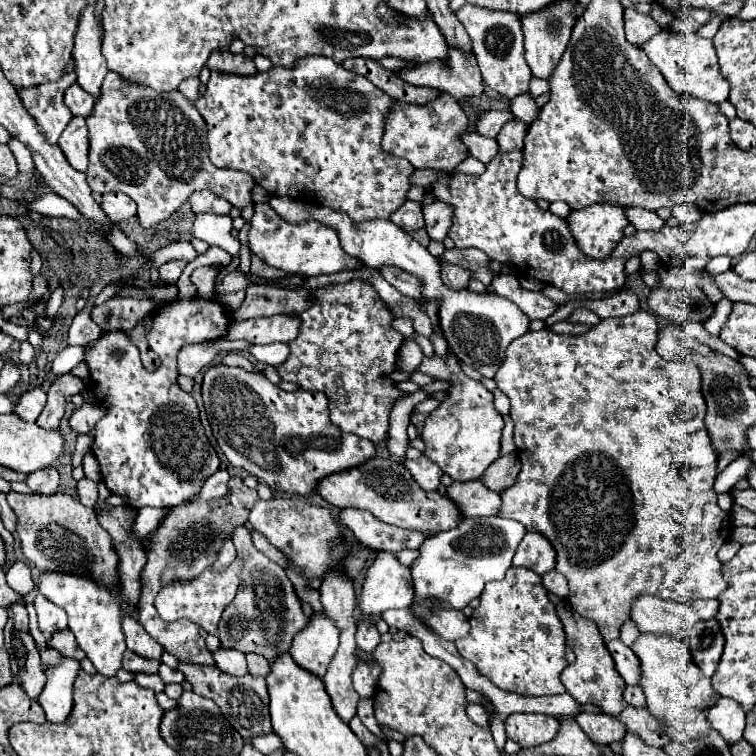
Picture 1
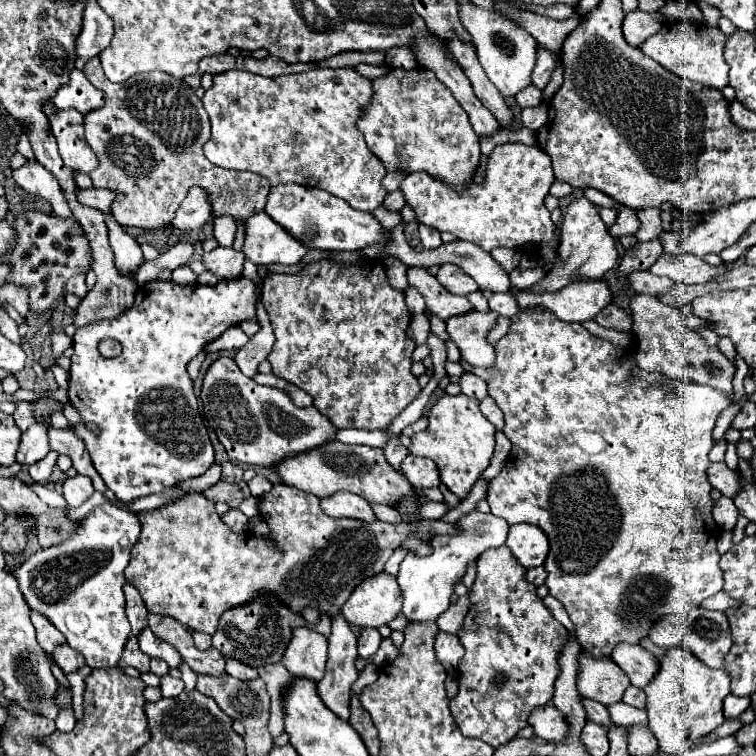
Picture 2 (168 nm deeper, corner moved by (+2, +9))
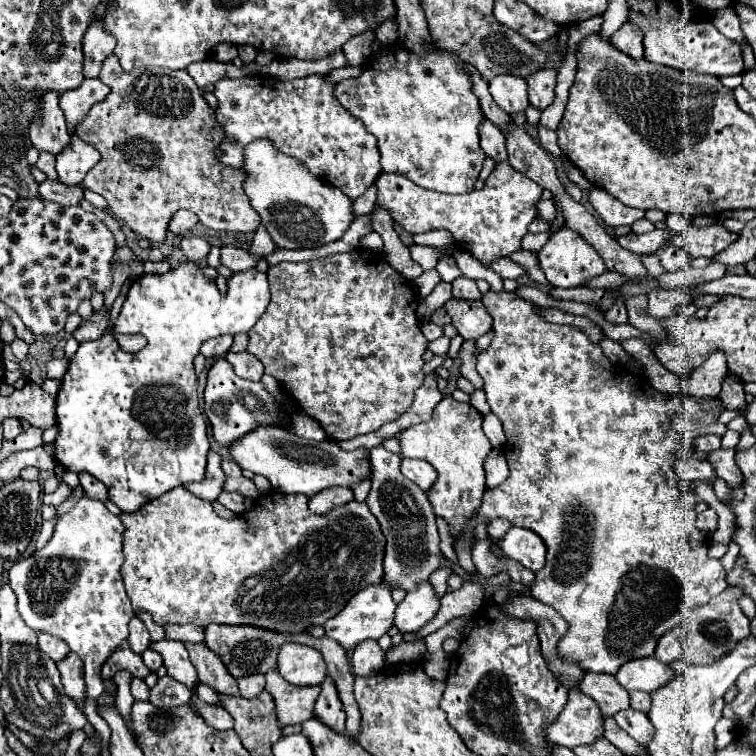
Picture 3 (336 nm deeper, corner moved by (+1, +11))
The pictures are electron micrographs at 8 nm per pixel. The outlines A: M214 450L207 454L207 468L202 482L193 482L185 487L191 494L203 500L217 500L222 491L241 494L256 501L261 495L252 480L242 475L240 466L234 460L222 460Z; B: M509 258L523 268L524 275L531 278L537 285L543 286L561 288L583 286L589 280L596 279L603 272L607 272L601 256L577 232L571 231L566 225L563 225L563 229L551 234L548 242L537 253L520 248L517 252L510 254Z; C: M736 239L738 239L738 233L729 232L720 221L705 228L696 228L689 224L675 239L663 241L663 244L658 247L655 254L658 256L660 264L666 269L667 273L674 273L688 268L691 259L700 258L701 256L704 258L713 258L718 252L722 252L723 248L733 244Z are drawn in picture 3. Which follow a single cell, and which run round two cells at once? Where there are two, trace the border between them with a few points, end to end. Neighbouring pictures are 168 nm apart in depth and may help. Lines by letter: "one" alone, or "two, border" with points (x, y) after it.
A: two, border (223, 461), (220, 464), (224, 474), (223, 490)
B: two, border (537, 253), (536, 258), (539, 267), (549, 285)
C: two, border (670, 240), (674, 245), (684, 250), (691, 258)

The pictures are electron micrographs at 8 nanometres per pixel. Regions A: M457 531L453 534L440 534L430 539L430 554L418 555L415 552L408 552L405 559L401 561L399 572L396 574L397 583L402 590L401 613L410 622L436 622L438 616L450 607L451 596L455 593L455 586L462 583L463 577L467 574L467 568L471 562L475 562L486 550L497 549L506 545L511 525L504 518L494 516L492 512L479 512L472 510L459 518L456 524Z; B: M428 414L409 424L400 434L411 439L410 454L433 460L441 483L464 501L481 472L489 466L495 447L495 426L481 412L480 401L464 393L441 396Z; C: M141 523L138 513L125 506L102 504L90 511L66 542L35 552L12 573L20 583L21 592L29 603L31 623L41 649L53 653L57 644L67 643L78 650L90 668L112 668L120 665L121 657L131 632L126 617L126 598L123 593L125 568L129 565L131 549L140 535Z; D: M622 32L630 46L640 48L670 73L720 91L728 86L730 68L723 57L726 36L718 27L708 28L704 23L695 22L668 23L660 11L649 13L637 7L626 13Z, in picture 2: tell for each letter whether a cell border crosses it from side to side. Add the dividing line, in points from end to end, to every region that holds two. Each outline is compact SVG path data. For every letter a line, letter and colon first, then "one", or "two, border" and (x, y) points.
A: one
B: two, border (427, 417), (425, 429), (410, 438)
C: two, border (31, 610), (35, 609), (42, 613), (64, 636), (66, 642)
D: two, border (667, 22), (652, 34), (638, 47)

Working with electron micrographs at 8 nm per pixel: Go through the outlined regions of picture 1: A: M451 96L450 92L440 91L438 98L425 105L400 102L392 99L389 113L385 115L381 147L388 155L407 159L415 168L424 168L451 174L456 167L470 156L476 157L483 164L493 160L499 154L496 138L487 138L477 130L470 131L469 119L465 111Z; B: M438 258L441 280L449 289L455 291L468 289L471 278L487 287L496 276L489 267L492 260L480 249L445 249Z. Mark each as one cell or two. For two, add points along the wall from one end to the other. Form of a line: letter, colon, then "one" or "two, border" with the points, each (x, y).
A: two, border (470, 132), (461, 139), (470, 155)
B: two, border (440, 264), (447, 262), (458, 265), (465, 268), (472, 277)

